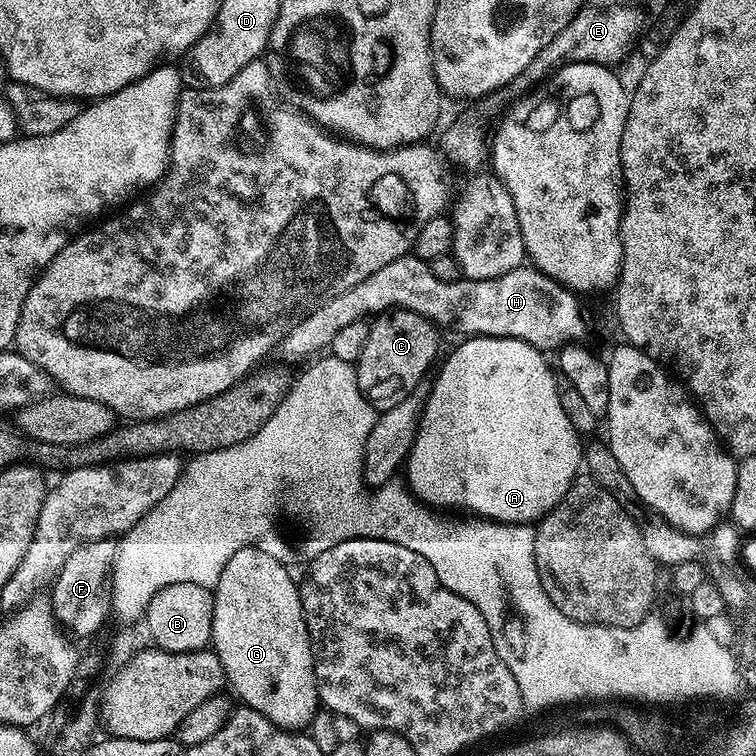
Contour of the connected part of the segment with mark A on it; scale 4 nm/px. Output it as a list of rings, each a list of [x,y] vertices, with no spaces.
[[[470,336],[461,339],[459,342],[461,344],[445,358],[444,365],[442,365],[442,360],[442,363],[439,365],[439,368],[441,367],[440,373],[437,374],[436,381],[432,384],[432,389],[430,389],[429,392],[426,392],[424,407],[416,425],[416,437],[412,442],[412,451],[409,452],[406,459],[406,472],[408,468],[408,480],[406,479],[407,487],[421,504],[431,506],[436,510],[440,510],[438,508],[469,508],[470,511],[477,512],[477,514],[480,515],[477,517],[498,524],[532,524],[533,522],[539,522],[550,510],[554,510],[554,506],[558,506],[558,502],[566,494],[566,490],[570,490],[570,486],[576,481],[577,475],[582,468],[582,445],[580,446],[582,437],[580,433],[574,430],[574,426],[570,426],[570,418],[566,418],[566,410],[562,410],[562,402],[560,401],[562,388],[561,385],[556,385],[556,380],[558,381],[557,373],[554,371],[553,365],[551,368],[551,366],[544,361],[545,353],[541,351],[541,349],[530,346],[521,340],[515,340],[514,338],[498,338],[497,336]]]

